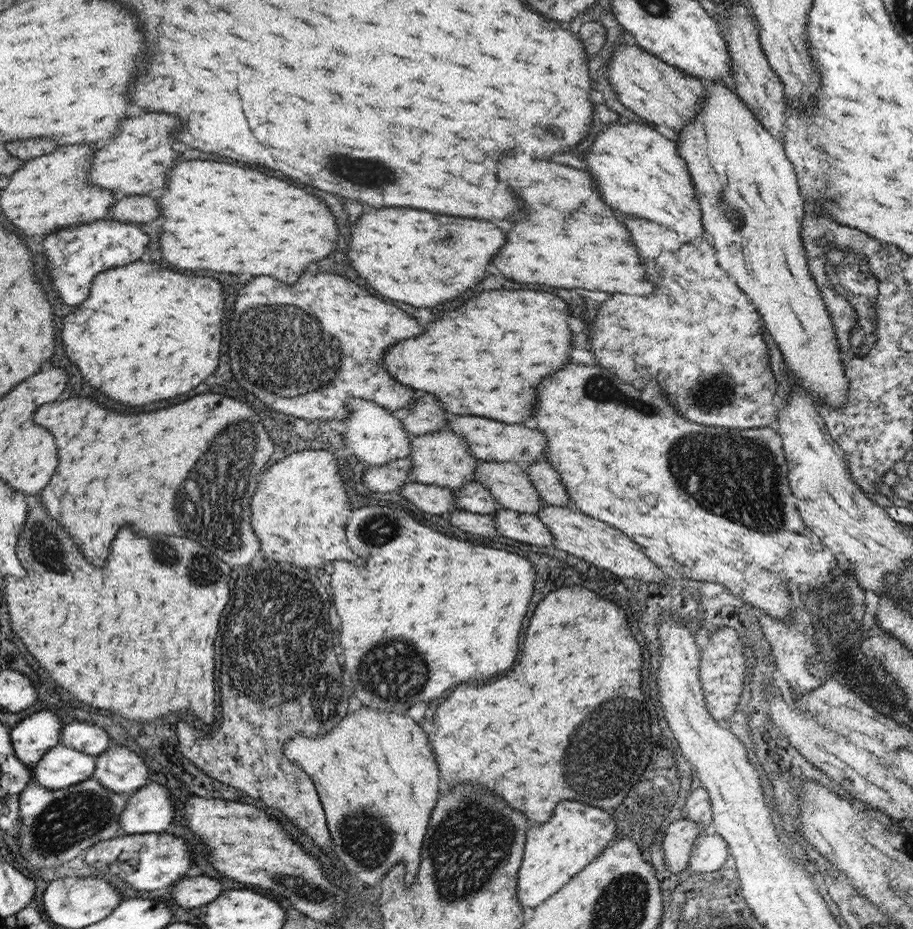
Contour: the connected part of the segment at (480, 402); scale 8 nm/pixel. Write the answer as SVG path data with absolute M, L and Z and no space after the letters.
M492 290L492 292L482 292L470 300L466 300L460 308L446 312L440 316L440 320L432 322L428 326L428 334L424 334L424 338L408 338L408 342L400 342L400 346L392 348L392 354L388 354L388 370L392 370L392 374L396 374L396 378L400 378L400 382L404 382L406 386L412 386L414 390L426 390L430 394L434 394L448 412L454 412L451 416L484 416L484 418L496 418L498 422L508 422L508 424L520 424L528 418L532 418L534 408L536 408L536 388L538 384L552 372L560 370L566 362L570 362L570 346L572 346L572 332L568 326L568 318L570 318L570 306L566 304L566 300L548 294L545 291L537 290Z

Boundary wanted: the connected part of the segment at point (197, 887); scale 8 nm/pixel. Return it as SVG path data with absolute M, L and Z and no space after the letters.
M198 873L196 876L184 877L180 881L176 881L168 895L170 900L166 902L174 902L180 904L182 908L197 908L216 901L220 892L224 890L217 879Z

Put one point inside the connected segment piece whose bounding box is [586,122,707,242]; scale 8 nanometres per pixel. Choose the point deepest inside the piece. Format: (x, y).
(641, 172)

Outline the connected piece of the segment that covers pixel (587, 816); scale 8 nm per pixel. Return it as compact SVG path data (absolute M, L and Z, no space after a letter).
M573 800L560 801L548 822L534 823L528 830L528 854L524 854L524 868L520 866L520 898L524 898L524 906L542 904L576 878L608 846L614 830L620 830L620 826L606 809Z

